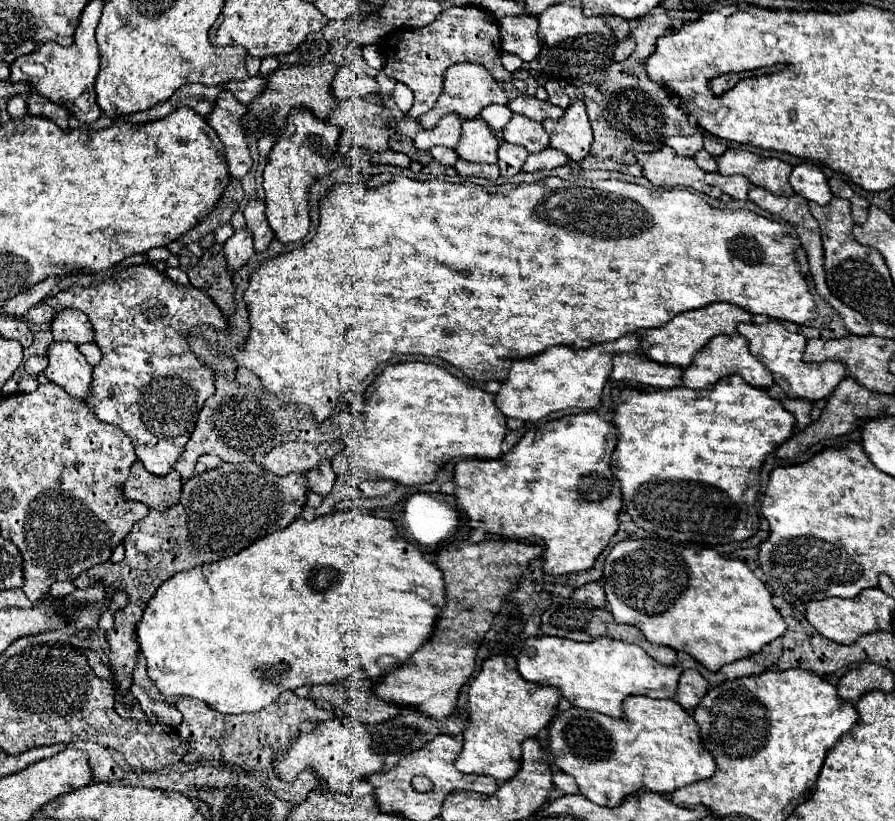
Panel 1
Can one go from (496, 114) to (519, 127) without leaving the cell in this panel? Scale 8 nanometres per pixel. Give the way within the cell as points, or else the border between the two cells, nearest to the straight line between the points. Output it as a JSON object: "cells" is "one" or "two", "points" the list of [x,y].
{"cells":"two","points":[[503,141],[504,128],[508,125],[508,122],[510,122],[510,120],[513,118],[513,115]]}

